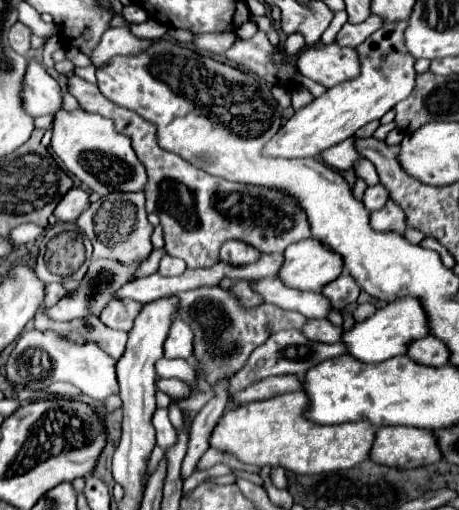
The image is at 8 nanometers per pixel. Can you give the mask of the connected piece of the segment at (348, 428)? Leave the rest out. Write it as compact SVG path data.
M288 392L268 400L238 406L218 420L210 434L210 448L234 456L250 466L282 466L294 474L322 474L352 468L368 458L376 428L364 422L338 426L318 426L308 422L302 412L308 400L304 392Z

